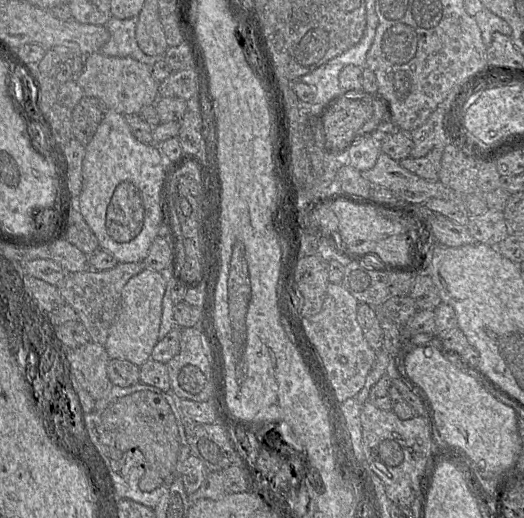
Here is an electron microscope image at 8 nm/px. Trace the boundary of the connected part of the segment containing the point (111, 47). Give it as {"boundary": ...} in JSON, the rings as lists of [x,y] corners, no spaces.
{"boundary":[[[112,16],[104,25],[109,32],[109,40],[99,52],[105,56],[132,57],[148,66],[164,59],[164,55],[149,56],[139,48],[135,37],[137,19],[118,19]]]}

